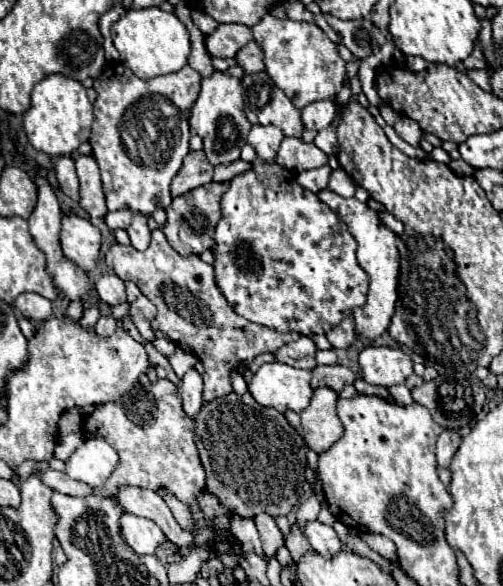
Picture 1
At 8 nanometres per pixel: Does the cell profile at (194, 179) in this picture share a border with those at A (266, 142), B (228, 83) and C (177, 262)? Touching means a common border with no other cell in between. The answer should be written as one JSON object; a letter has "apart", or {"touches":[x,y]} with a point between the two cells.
{"A":"apart","B":{"touches":[206,159]},"C":"apart"}

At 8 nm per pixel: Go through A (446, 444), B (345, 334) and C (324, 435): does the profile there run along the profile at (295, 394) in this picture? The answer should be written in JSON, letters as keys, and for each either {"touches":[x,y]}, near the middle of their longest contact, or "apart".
{"A":"apart","B":"apart","C":{"touches":[308,403]}}

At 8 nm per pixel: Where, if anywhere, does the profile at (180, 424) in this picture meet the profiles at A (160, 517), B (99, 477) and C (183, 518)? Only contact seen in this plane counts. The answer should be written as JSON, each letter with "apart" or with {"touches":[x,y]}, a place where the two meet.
{"A":{"touches":[136,486]},"B":{"touches":[114,450]},"C":{"touches":[175,496]}}

